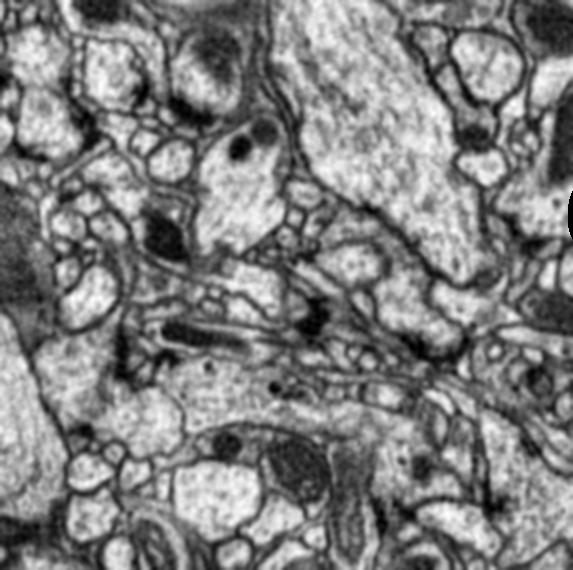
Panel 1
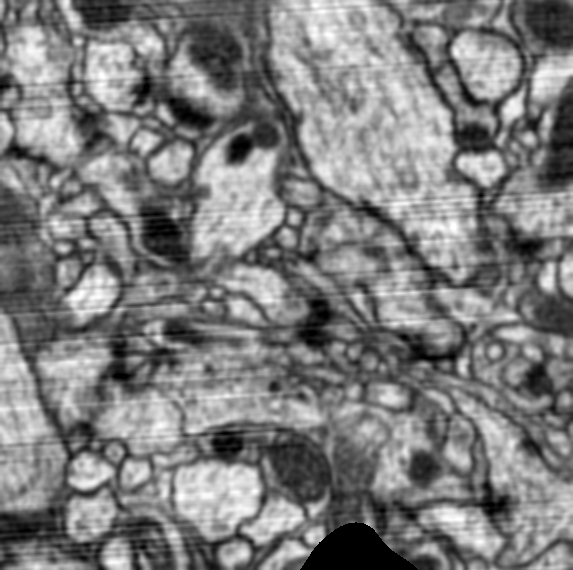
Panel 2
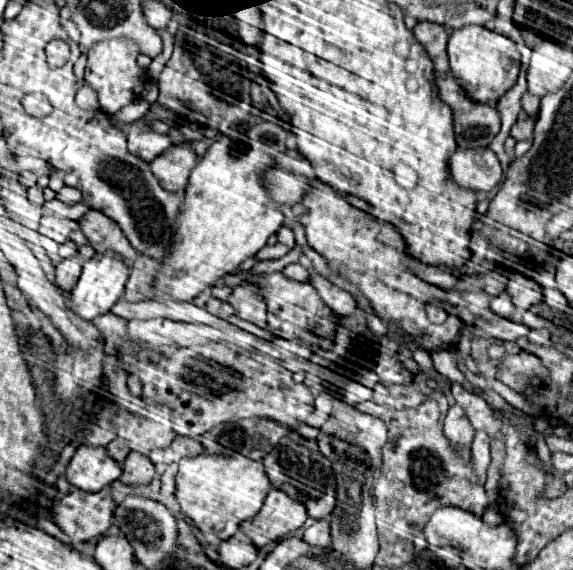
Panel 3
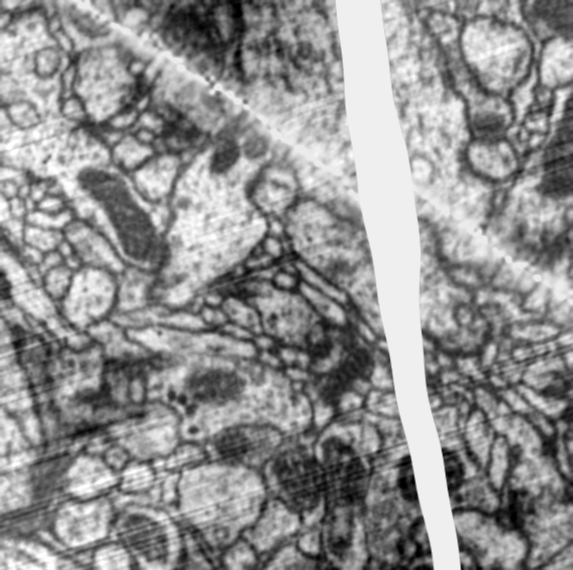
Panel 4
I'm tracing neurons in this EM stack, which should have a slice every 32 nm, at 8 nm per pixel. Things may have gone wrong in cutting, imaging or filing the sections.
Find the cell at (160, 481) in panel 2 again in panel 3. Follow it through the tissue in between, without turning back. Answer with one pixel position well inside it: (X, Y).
(169, 481)

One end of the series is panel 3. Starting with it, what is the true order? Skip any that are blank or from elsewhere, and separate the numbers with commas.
3, 4, 2, 1

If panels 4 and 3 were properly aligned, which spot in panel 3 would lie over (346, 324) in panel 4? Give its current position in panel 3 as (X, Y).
(354, 316)

